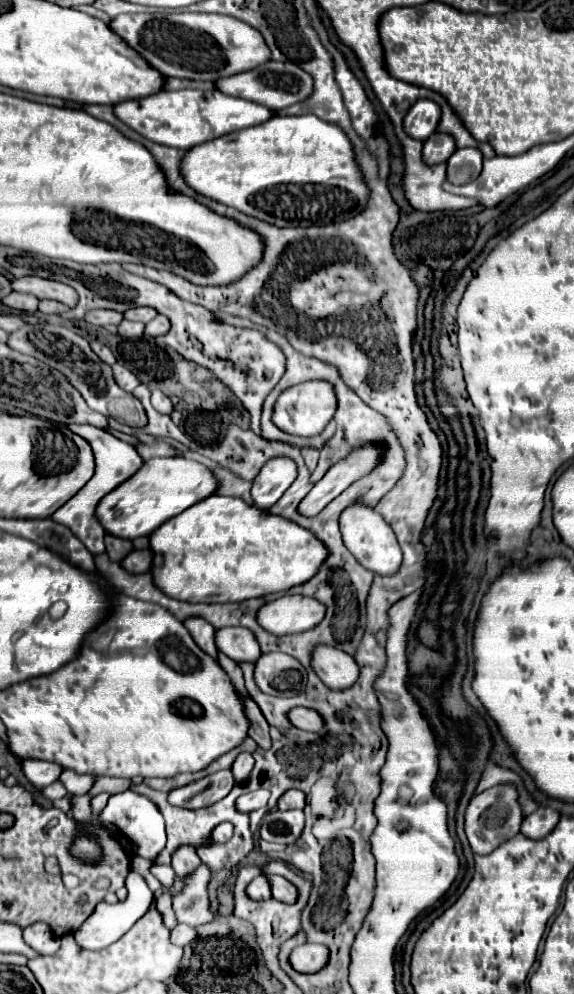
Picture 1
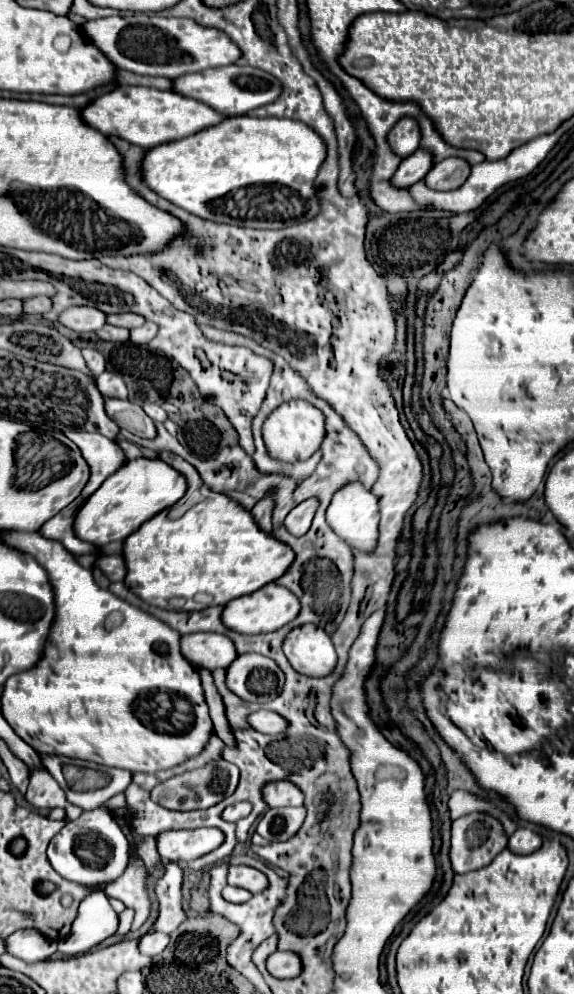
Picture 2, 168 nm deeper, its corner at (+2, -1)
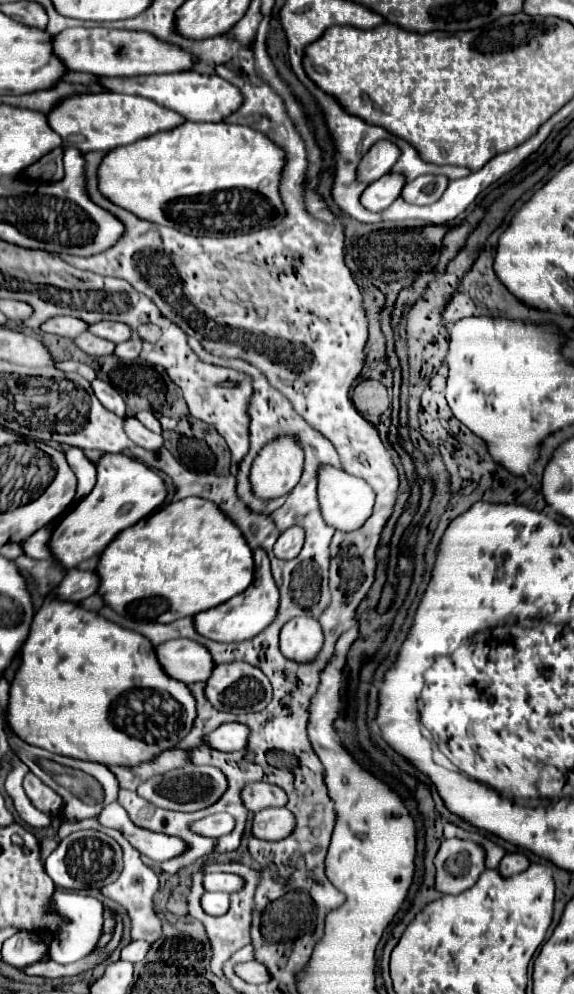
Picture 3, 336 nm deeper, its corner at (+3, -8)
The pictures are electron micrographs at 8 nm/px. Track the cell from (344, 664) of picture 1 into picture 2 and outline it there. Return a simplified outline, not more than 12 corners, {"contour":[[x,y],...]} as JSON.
{"contour":[[294,628],[284,654],[296,672],[324,678],[338,664],[330,636]]}

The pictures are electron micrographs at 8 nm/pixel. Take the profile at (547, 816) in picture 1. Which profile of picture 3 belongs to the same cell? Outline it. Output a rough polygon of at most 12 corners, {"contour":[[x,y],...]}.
{"contour":[[509,853],[501,859],[499,873],[513,877],[529,867],[523,853]]}

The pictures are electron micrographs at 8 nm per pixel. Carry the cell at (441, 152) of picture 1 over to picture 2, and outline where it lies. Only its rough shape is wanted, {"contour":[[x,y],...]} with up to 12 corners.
{"contour":[[418,148],[402,160],[392,178],[406,188],[424,180],[434,164],[430,150]]}

